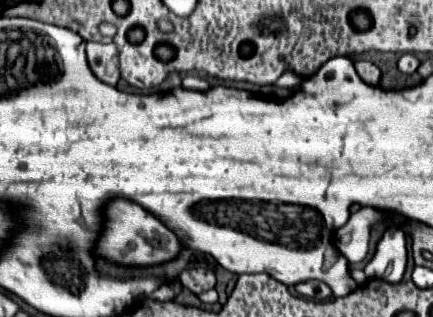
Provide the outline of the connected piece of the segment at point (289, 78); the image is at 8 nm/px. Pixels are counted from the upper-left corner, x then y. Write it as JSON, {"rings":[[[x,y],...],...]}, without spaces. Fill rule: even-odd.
{"rings":[[[287,70],[281,77],[274,83],[275,88],[292,88],[301,82],[301,77],[295,74],[292,70]]]}

